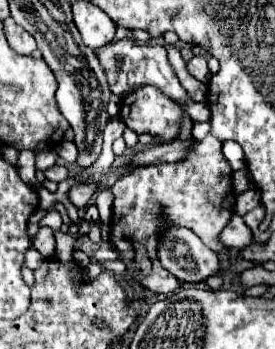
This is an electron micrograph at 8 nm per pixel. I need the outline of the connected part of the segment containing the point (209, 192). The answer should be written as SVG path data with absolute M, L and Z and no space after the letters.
M212 134L196 142L184 160L134 168L120 176L108 190L114 194L110 242L120 252L120 260L126 262L128 276L138 280L144 288L170 294L180 286L172 274L164 272L156 258L156 214L164 214L166 220L194 230L214 252L224 248L218 242L218 234L234 212L232 170L222 156L222 142Z

